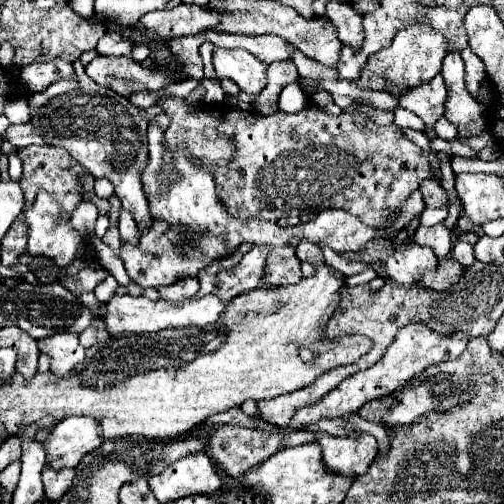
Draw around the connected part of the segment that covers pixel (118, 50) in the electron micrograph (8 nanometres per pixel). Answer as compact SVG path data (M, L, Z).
M107 31L95 47L99 55L125 55L125 57L131 55L131 49L133 49L131 39L127 39L127 35L119 31Z

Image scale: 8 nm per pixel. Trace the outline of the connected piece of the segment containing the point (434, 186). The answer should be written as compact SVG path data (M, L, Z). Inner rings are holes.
M433 177L423 179L421 185L419 185L419 191L423 193L423 201L425 201L427 207L441 207L441 205L447 203L445 189Z

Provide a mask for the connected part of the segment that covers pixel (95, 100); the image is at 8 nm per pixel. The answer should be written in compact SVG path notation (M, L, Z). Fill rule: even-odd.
M83 69L75 71L73 79L57 81L47 91L35 93L33 99L29 99L29 109L33 127L43 131L49 145L65 147L95 179L109 179L115 185L115 195L123 207L133 213L143 231L143 227L151 223L151 213L143 185L139 183L139 175L147 165L147 121L141 109L127 97L87 79Z

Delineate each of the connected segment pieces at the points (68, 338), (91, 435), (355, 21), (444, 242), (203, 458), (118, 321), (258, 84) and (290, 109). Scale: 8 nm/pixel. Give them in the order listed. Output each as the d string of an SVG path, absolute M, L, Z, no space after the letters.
M57 333L39 341L39 351L51 355L51 371L57 377L71 377L75 367L85 361L85 347L73 333Z
M67 417L59 421L45 443L51 467L75 467L87 453L103 443L101 423L93 417Z
M331 1L327 3L327 17L331 23L335 23L339 41L351 49L363 47L363 25L361 25L361 15L355 13L349 5Z
M445 223L433 227L419 227L415 233L415 241L419 245L431 247L437 259L443 259L443 255L451 253L451 227L447 227Z
M193 453L153 475L149 487L159 503L167 503L193 493L211 493L221 487L221 477L207 453Z
M209 293L199 299L191 297L187 301L149 301L145 297L113 297L109 303L103 303L105 315L103 321L107 325L109 333L157 333L161 329L183 329L183 327L205 327L209 323L215 323L227 309L227 301L219 299L217 295Z
M221 49L213 51L213 67L217 79L233 79L245 93L261 93L267 65L259 63L249 51L243 49Z
M297 81L287 85L279 95L278 109L287 113L297 113L307 105L307 98Z

